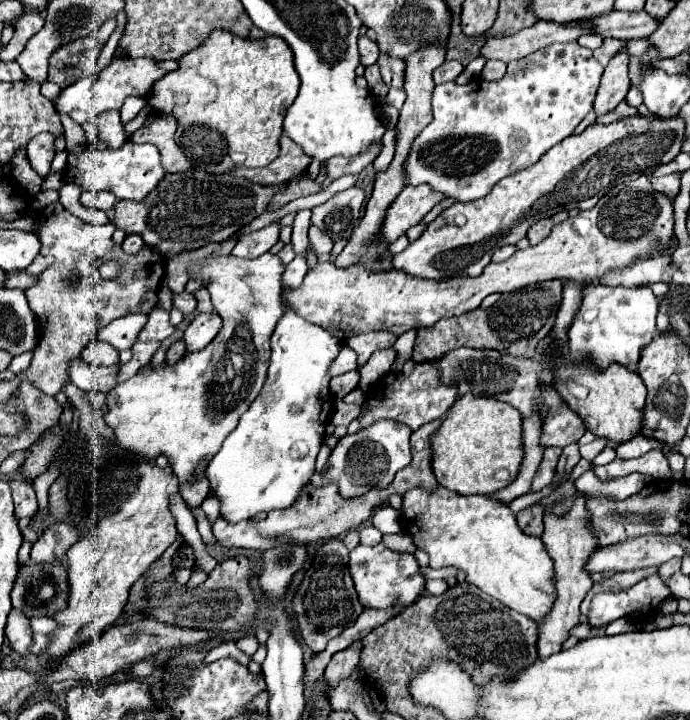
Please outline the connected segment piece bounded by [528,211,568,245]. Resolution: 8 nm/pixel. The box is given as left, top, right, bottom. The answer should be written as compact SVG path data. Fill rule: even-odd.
M558 211L556 215L544 217L544 219L540 219L540 223L534 223L534 225L528 229L528 239L530 239L530 243L532 243L532 245L540 243L540 241L552 231L552 227L554 227L556 223L562 223L564 219L568 219L568 211Z

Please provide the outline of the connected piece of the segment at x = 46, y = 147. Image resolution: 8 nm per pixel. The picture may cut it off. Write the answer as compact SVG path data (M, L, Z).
M40 133L31 139L26 147L29 162L40 177L48 175L52 159L56 155L54 139L56 137L52 133Z

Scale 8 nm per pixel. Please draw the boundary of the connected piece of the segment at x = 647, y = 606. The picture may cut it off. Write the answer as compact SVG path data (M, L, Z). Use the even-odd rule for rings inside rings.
M652 575L624 591L596 595L588 621L594 627L602 627L626 615L642 615L656 609L666 597L670 597L668 587L660 581L660 575Z

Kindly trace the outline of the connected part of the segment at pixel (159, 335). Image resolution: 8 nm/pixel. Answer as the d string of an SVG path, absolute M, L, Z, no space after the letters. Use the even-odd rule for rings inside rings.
M158 307L152 313L148 313L148 321L142 327L142 331L138 333L136 341L164 341L174 331L176 331L176 327L170 325L168 311L164 311L164 309Z

